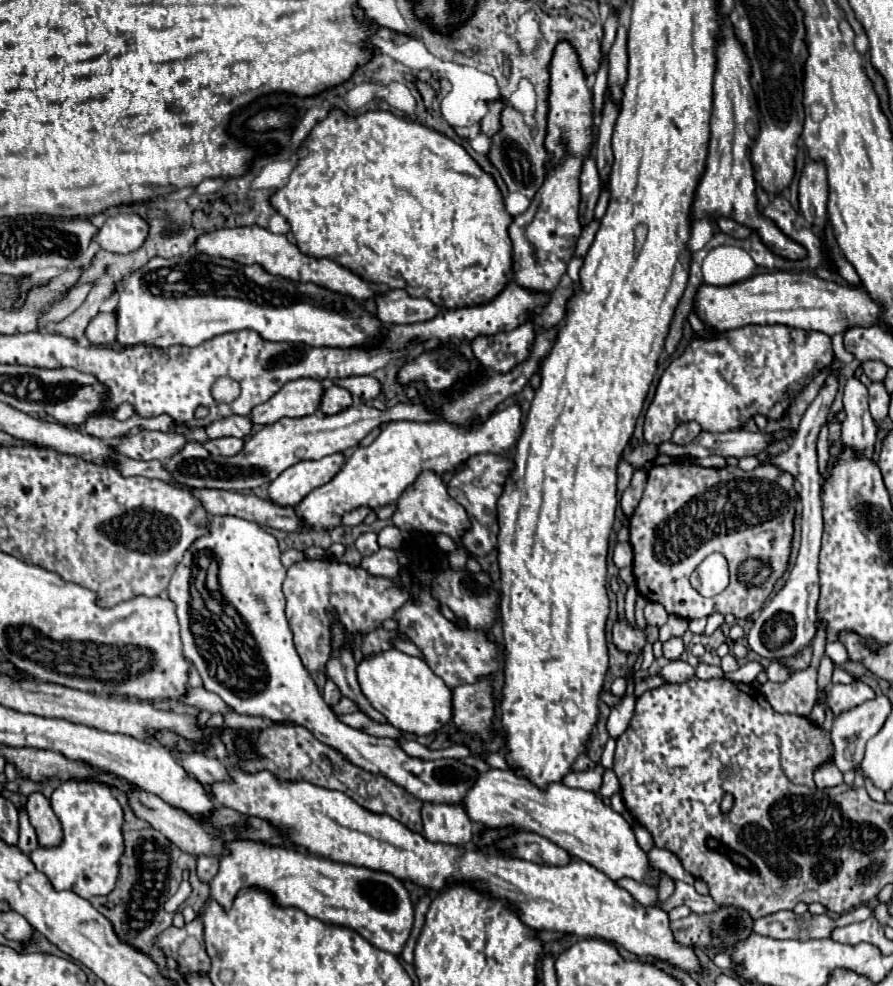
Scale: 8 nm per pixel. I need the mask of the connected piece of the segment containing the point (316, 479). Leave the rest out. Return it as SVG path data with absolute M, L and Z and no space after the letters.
M331 454L321 460L297 462L291 470L283 470L269 486L269 498L281 506L299 504L315 486L327 484L343 466L343 454Z

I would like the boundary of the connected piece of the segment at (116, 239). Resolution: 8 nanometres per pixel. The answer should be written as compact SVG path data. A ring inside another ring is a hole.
M115 214L109 216L95 240L101 248L117 254L129 254L143 246L149 226L139 214Z

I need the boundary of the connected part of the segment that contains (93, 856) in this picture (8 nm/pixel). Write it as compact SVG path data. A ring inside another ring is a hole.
M61 782L53 796L51 806L57 814L57 818L63 824L63 842L57 848L37 848L29 854L35 868L47 876L51 886L55 890L71 890L81 898L91 898L97 894L107 896L115 888L115 880L119 874L119 858L123 856L123 836L121 836L121 824L123 824L123 808L111 794L107 786L101 784L87 784L87 782Z

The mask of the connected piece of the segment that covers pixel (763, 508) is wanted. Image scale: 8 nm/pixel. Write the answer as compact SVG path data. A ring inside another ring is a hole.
M761 464L751 472L743 472L739 466L653 466L645 494L629 520L633 576L639 594L649 602L661 604L667 614L685 620L708 617L715 612L747 620L765 606L777 580L789 568L793 518L799 502L793 484L791 474L771 464ZM711 552L719 552L727 558L730 582L719 595L705 598L689 584L689 576ZM753 554L769 562L773 574L763 586L747 588L741 586L735 570Z

